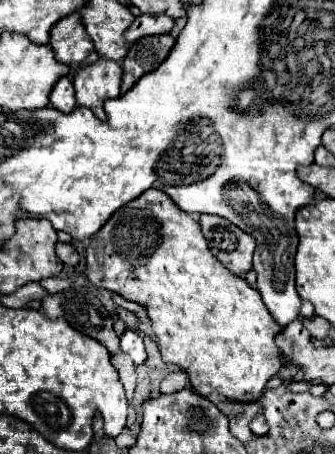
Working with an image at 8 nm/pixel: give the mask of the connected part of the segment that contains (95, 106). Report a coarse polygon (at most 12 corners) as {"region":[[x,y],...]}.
{"region":[[100,58],[74,74],[76,100],[106,120],[122,66]]}

